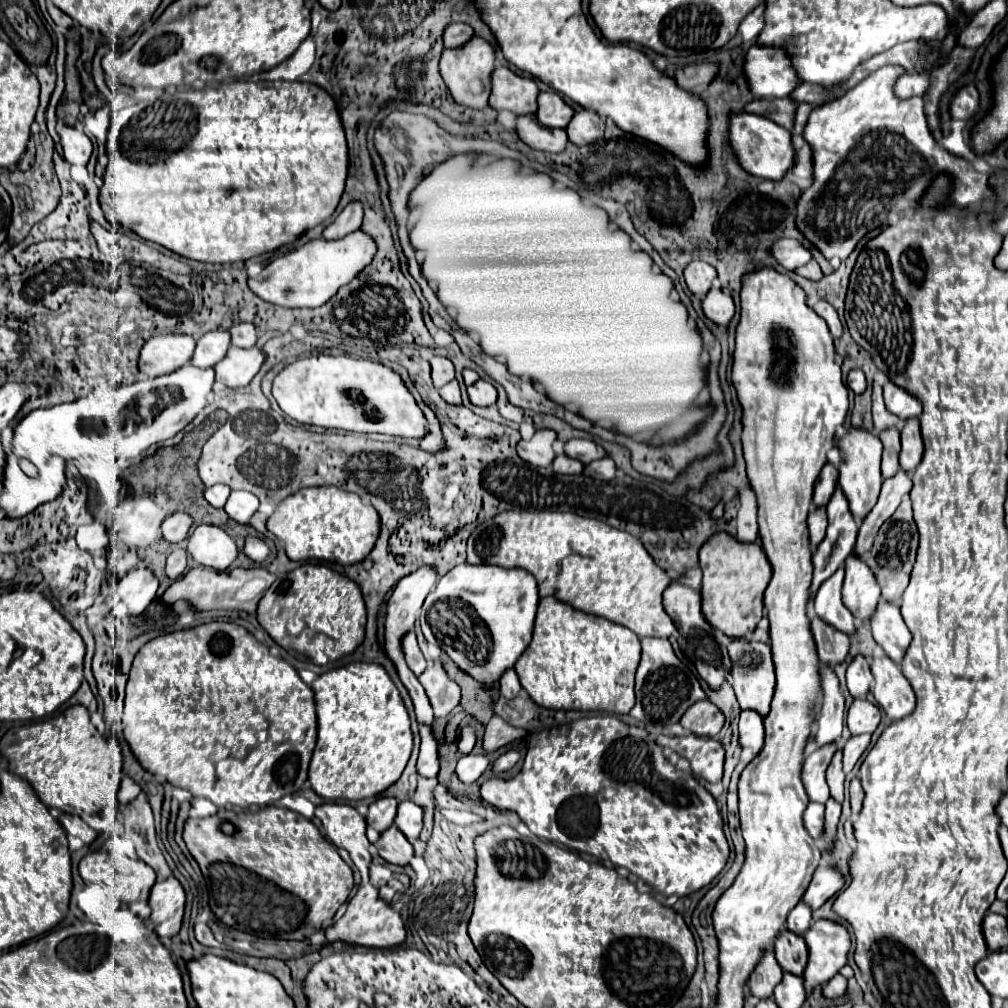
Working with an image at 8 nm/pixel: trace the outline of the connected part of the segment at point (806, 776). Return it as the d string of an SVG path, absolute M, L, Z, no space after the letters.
M830 742L830 744L820 746L812 754L808 754L802 762L802 784L804 784L806 794L812 802L824 804L830 796L824 772L826 772L826 768L828 768L828 764L836 752L838 752L836 742Z

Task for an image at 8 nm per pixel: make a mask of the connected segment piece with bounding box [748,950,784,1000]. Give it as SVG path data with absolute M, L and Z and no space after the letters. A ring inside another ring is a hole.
M774 950L766 952L758 964L758 968L750 974L748 980L748 988L752 992L752 996L756 996L758 1000L770 998L776 984L782 980L782 970L778 968L778 962L774 960Z

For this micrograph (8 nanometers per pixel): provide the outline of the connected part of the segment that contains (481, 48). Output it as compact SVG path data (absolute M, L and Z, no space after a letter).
M474 36L474 40L470 40L470 44L464 44L462 48L456 50L444 50L442 52L442 60L440 60L440 74L448 86L448 90L452 92L454 100L462 106L474 108L474 110L484 110L488 106L488 98L492 92L492 72L494 72L494 48Z

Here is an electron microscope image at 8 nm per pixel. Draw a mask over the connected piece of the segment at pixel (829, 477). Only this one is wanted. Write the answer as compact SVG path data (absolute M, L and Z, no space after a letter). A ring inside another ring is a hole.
M826 464L814 484L814 504L816 506L826 506L830 496L834 494L838 486L838 470L834 468L834 464Z

